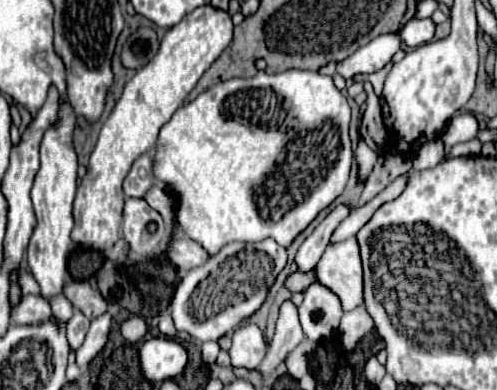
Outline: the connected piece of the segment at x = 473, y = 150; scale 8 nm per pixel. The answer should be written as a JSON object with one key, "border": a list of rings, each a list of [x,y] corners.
{"border":[[[470,140],[470,142],[462,142],[450,148],[450,156],[478,156],[480,154],[480,140]]]}

